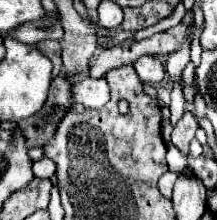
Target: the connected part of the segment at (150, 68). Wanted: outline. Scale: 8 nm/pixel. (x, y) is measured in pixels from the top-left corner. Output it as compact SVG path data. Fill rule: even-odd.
M141 56L133 68L137 70L137 76L141 78L141 82L151 84L151 86L159 86L165 78L165 66L157 56Z

